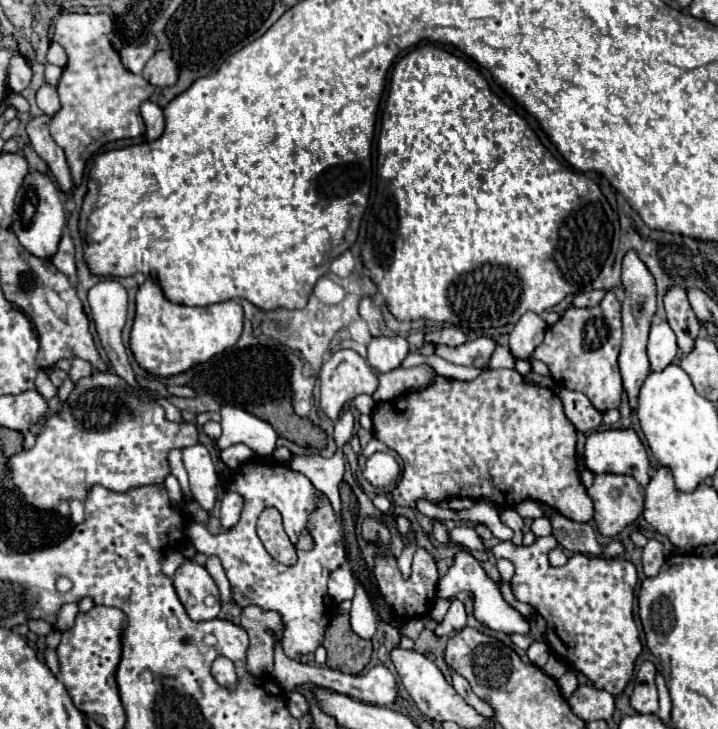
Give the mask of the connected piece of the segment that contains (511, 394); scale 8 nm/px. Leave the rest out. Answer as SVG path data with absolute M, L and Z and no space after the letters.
M483 370L471 382L461 382L461 380L453 380L453 378L445 378L445 376L433 376L429 386L425 386L423 390L411 390L411 394L405 392L393 400L377 402L373 412L371 412L371 420L373 420L373 428L371 428L373 436L377 440L381 440L385 446L389 446L391 450L395 450L405 464L401 482L391 492L395 506L407 506L407 508L415 510L417 500L421 500L421 498L429 500L433 504L439 504L447 498L471 498L471 500L487 500L499 510L509 510L509 508L515 508L517 504L521 504L523 500L529 498L529 500L535 500L535 502L541 502L541 504L555 508L559 514L563 514L575 522L591 522L593 520L593 502L591 502L591 498L589 498L589 494L587 494L587 490L579 478L579 472L577 472L577 460L575 460L575 454L577 454L577 450L575 450L577 436L575 434L577 432L575 432L575 426L567 420L567 416L563 412L563 404L551 388L543 388L543 386L527 382L517 370Z

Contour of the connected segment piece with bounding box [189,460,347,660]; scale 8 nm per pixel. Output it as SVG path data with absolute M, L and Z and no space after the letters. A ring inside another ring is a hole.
M251 460L239 468L231 484L237 484L237 492L245 498L245 508L239 524L227 530L225 534L211 534L205 526L191 522L189 538L199 552L207 556L215 554L221 558L225 574L231 582L233 600L241 608L257 604L265 610L281 612L285 622L285 632L281 638L283 652L291 660L301 660L305 654L315 652L323 644L323 632L335 608L335 602L327 594L327 578L333 572L333 568L339 568L347 560L341 528L335 520L329 500L325 496L317 498L315 494L319 492L313 488L309 478L305 478L299 472L293 472L281 462L261 464L257 460ZM265 508L277 508L281 512L283 528L293 544L297 542L301 528L311 530L315 548L311 552L297 550L297 562L293 566L285 566L273 560L255 532L257 518Z

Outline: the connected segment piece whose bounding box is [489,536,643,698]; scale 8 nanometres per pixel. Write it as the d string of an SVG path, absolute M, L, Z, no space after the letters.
M545 536L537 538L531 546L499 542L489 552L495 558L509 558L515 564L511 578L513 594L519 602L533 606L547 622L545 638L551 652L561 660L569 660L595 688L607 690L617 698L633 678L635 660L643 650L633 620L637 568L629 560L585 554L573 554L565 566L555 568L547 560L551 548L553 536Z

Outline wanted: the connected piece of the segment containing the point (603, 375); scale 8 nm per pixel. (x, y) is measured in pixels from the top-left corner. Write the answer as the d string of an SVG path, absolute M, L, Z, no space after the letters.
M613 290L605 292L599 306L585 310L565 310L561 320L547 328L545 340L531 356L549 366L553 380L569 390L583 392L599 412L621 406L623 380L617 366L621 346L621 304Z

